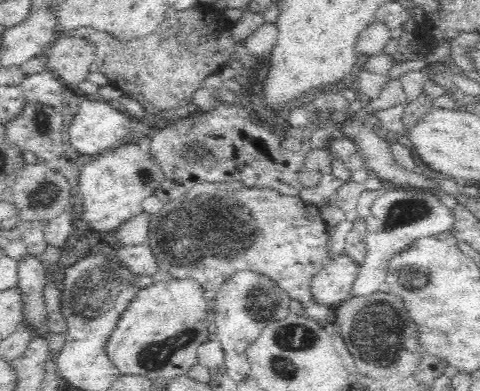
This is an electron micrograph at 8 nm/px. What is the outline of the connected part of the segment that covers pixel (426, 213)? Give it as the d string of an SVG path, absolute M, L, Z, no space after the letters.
M394 188L372 202L366 220L367 249L357 279L352 285L351 295L355 297L365 297L383 289L388 263L393 254L411 245L415 240L448 232L453 225L454 217L452 210L441 202L436 193Z

